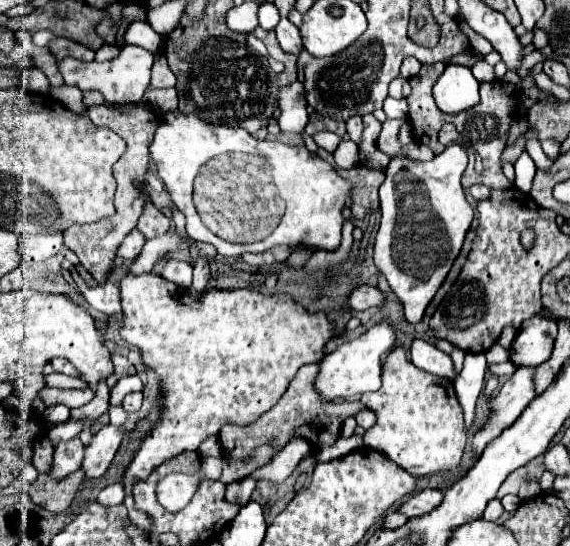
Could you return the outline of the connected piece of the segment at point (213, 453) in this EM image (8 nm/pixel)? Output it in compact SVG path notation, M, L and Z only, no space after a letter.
M209 437L201 443L199 447L199 455L201 457L223 457L221 455L221 445L217 443L217 437Z

